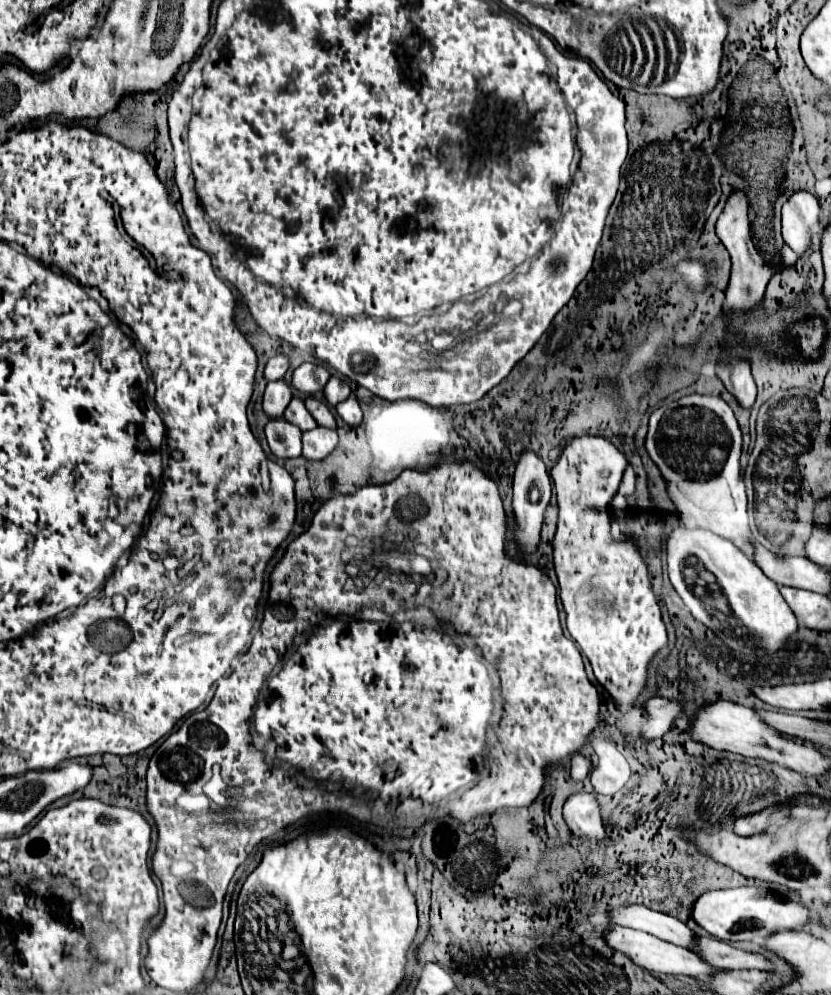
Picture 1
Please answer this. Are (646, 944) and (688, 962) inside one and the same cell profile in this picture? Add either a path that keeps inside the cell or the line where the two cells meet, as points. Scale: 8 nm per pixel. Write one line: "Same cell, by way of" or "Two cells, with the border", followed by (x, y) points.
Same cell, by way of (667, 955)

